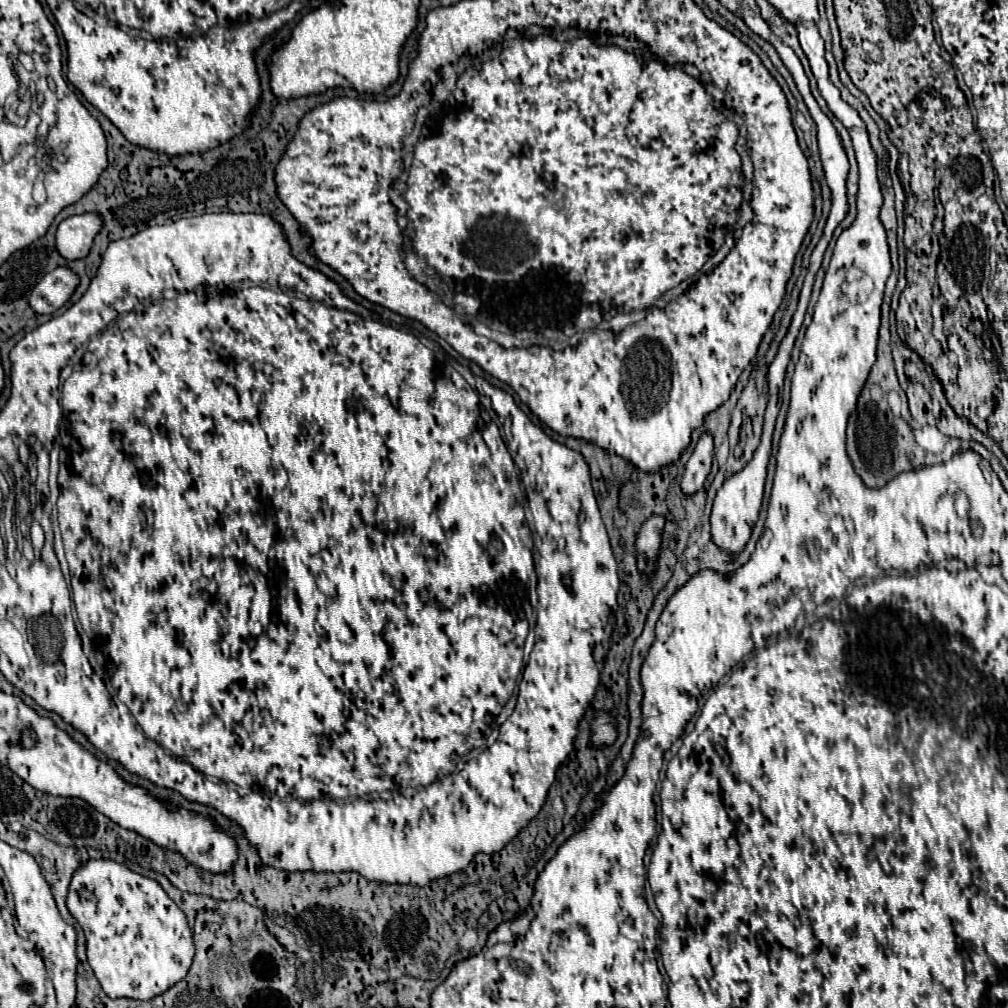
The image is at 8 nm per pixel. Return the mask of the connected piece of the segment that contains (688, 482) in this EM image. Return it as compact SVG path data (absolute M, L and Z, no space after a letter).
M703 433L685 465L685 473L681 479L685 495L693 495L703 487L711 469L711 461L713 461L713 435Z

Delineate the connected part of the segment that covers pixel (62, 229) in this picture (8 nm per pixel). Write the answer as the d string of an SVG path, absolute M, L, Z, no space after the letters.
M99 213L71 215L59 223L57 249L69 261L83 259L87 257L93 239L101 229L103 229L103 217Z

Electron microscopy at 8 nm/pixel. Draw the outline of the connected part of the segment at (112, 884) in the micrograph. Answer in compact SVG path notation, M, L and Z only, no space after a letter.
M89 859L77 867L67 891L67 909L85 931L89 965L111 999L153 999L181 981L193 963L195 949L185 913L157 881L113 859Z

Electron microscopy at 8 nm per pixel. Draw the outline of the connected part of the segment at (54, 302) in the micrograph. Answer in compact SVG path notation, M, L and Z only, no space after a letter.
M57 267L55 271L47 273L31 291L29 305L33 307L35 313L49 315L69 301L77 285L79 275L75 275L69 267Z

